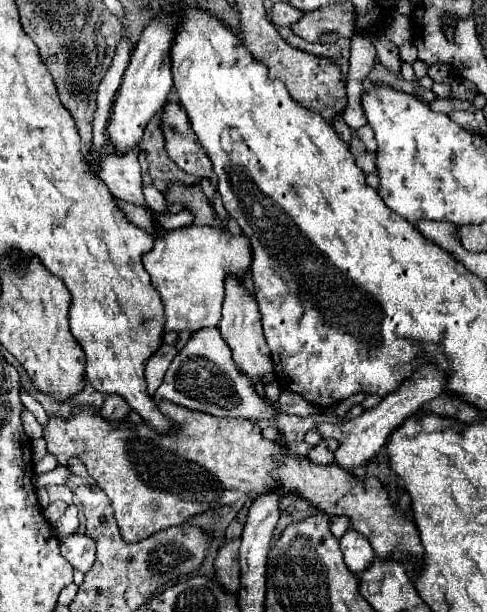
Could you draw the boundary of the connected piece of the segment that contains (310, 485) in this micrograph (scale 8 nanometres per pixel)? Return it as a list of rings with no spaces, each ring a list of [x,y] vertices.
[[[164,399],[160,401],[158,407],[172,421],[172,429],[166,435],[152,431],[152,435],[144,437],[146,441],[138,439],[138,429],[132,429],[132,425],[126,419],[116,423],[108,421],[100,415],[100,409],[88,405],[86,407],[76,405],[68,419],[52,415],[44,431],[48,453],[52,453],[60,465],[66,465],[72,457],[78,457],[86,465],[96,485],[110,497],[120,535],[126,543],[138,543],[156,531],[186,523],[190,517],[206,511],[208,507],[230,505],[244,495],[256,497],[260,493],[270,491],[272,487],[282,487],[284,493],[296,489],[302,497],[312,501],[320,511],[328,515],[348,515],[350,527],[370,541],[376,555],[394,557],[396,553],[396,559],[400,561],[416,561],[416,557],[418,559],[422,557],[424,549],[420,545],[416,525],[394,511],[394,507],[388,501],[386,487],[377,477],[367,474],[363,479],[358,479],[346,473],[344,469],[336,467],[334,463],[330,467],[314,465],[306,457],[292,455],[274,441],[266,441],[260,433],[260,427],[246,419],[218,419],[202,411],[172,405],[170,401]]]

